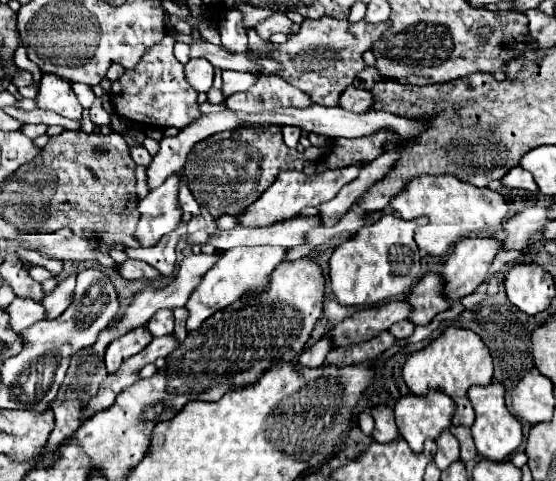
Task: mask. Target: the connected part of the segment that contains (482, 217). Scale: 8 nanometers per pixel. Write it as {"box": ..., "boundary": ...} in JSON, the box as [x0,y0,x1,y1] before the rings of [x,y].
{"box":[391,175,509,255],"boundary":[[[423,175],[415,177],[401,193],[391,201],[391,207],[403,217],[403,219],[417,219],[417,217],[429,217],[429,225],[419,227],[415,231],[415,243],[419,249],[427,251],[429,255],[443,255],[449,251],[453,243],[457,243],[461,237],[467,235],[483,235],[489,231],[495,231],[501,227],[501,223],[509,215],[507,201],[497,191],[491,191],[489,187],[475,187],[471,183],[459,181],[453,175]]]}

